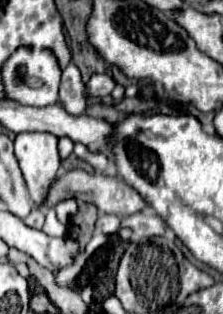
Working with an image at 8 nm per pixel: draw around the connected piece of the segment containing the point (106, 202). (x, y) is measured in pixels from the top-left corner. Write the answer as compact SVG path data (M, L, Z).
M72 169L72 171L66 171L64 175L56 177L56 183L52 183L52 191L48 191L48 203L44 203L44 207L50 209L58 201L66 201L66 199L80 199L84 203L92 203L98 207L98 211L114 213L120 217L138 213L144 207L148 207L148 203L130 185L126 185L122 179L106 177L102 173L86 173L82 169Z

